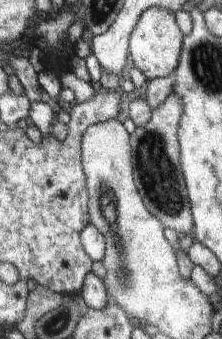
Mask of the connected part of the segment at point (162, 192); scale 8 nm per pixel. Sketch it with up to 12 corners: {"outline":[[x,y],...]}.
{"outline":[[171,92],[130,135],[146,210],[192,234],[180,168],[182,100]]}

